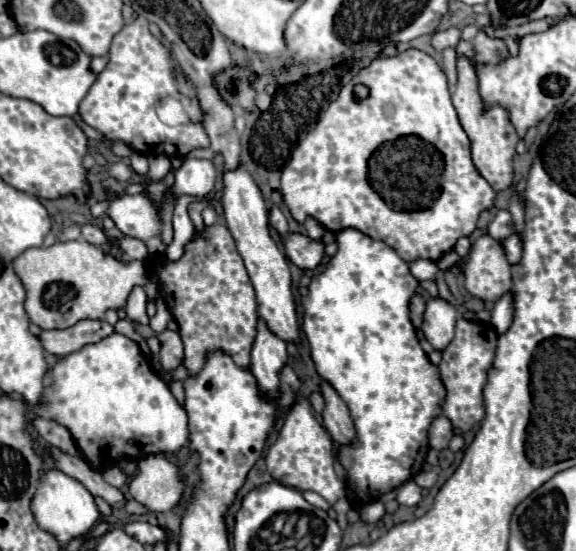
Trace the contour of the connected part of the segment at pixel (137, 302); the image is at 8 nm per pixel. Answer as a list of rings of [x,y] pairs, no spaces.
[[[130,296],[124,310],[126,310],[126,314],[128,314],[128,318],[130,318],[132,322],[146,324],[148,318],[144,318],[144,316],[146,316],[146,310],[142,310],[142,300],[144,300],[142,296]]]

